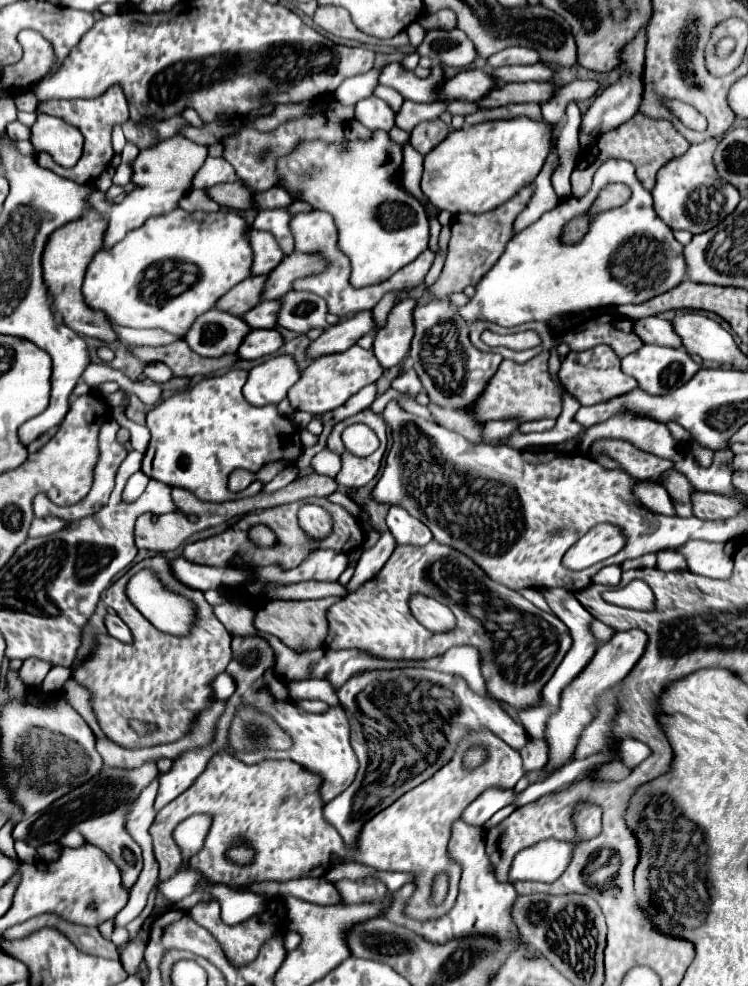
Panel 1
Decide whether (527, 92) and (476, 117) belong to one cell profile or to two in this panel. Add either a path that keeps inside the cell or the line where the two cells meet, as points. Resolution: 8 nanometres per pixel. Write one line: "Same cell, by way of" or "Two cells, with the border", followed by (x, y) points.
Two cells, with the border (480, 109), (500, 108), (501, 106), (508, 106), (512, 103), (536, 102), (537, 104), (540, 104)

